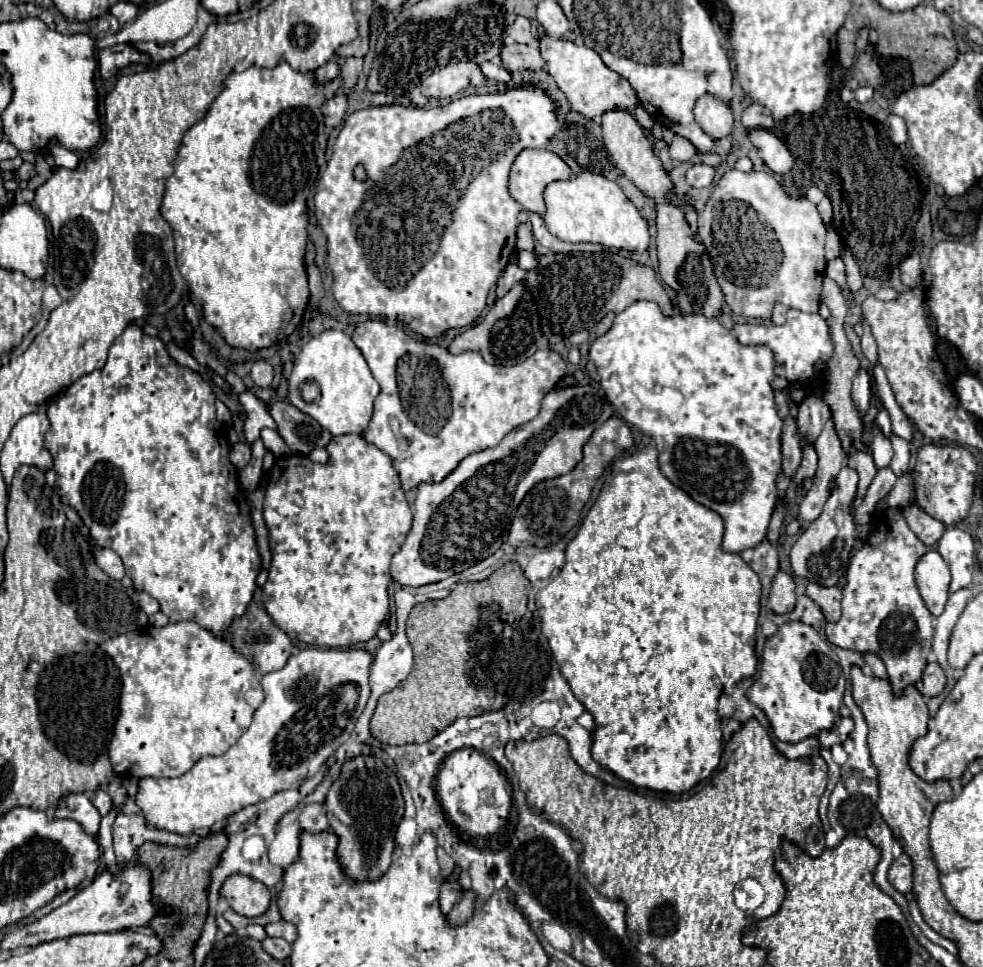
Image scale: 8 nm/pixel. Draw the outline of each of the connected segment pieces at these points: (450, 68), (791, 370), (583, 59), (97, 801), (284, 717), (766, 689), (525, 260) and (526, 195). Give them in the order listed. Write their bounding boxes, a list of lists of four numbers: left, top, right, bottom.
[[421,63,485,99],[733,309,833,387],[539,35,637,119],[93,787,113,817],[135,647,373,835],[747,621,845,743],[517,251,537,271],[509,149,569,213]]

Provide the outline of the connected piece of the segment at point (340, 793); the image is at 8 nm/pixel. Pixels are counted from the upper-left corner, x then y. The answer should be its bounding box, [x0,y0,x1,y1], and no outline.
[325,755,405,881]

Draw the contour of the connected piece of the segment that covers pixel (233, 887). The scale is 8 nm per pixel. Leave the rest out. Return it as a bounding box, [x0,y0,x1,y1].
[219,875,271,917]

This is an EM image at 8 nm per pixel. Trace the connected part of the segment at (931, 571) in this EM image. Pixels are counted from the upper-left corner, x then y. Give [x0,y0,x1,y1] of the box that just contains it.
[915,551,949,617]

